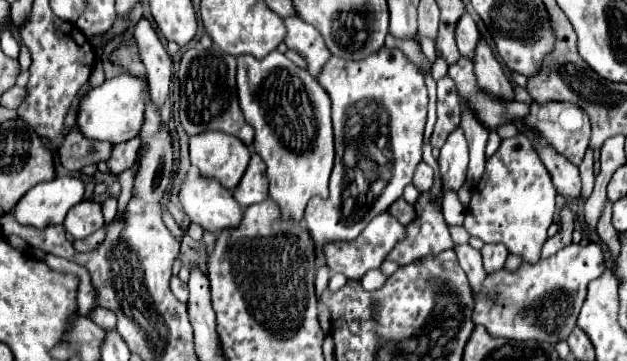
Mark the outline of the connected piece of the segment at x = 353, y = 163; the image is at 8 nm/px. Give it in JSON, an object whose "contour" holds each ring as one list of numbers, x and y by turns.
{"contour":[[387,47,355,63,331,57,319,75,319,83,331,97,335,167,329,197,311,199,305,209,305,227,313,239,317,259,325,265,325,245,353,241,411,183,413,171,421,163,427,87,423,75,403,51]]}

